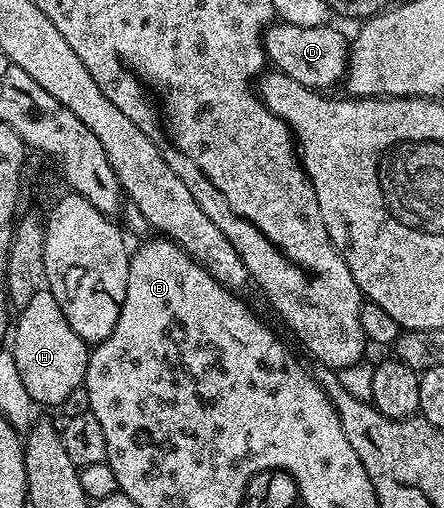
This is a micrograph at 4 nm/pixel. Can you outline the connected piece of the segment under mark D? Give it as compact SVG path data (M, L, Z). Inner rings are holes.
M282 22L272 23L263 33L263 50L268 61L278 71L284 72L293 82L316 90L331 90L335 83L347 75L349 59L349 40L337 29L327 24L321 26L293 26ZM275 63L275 64L274 64Z

